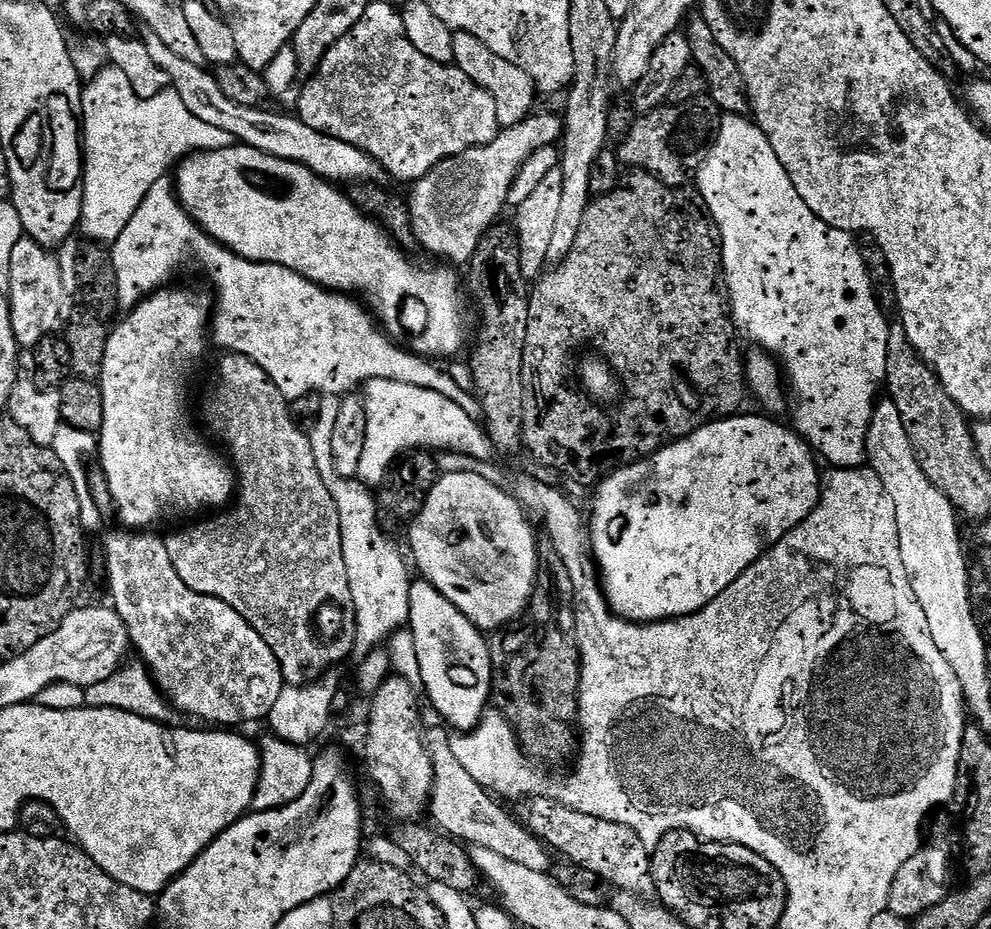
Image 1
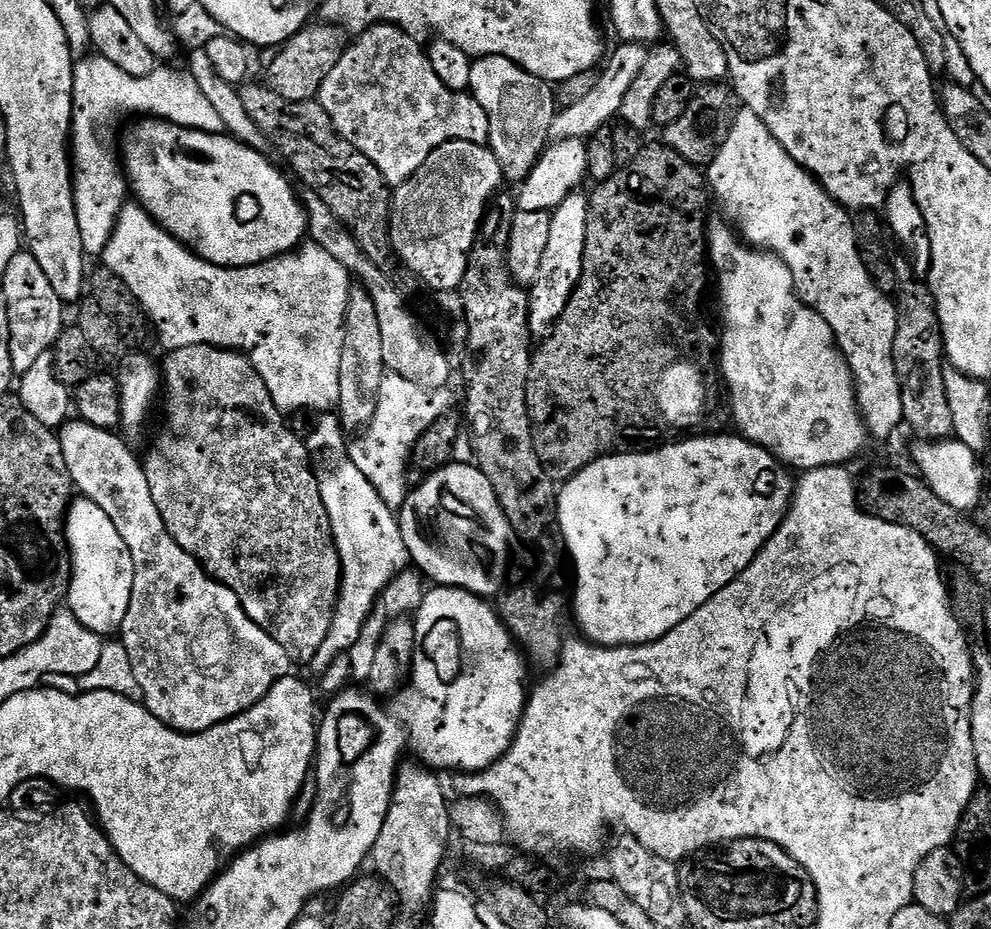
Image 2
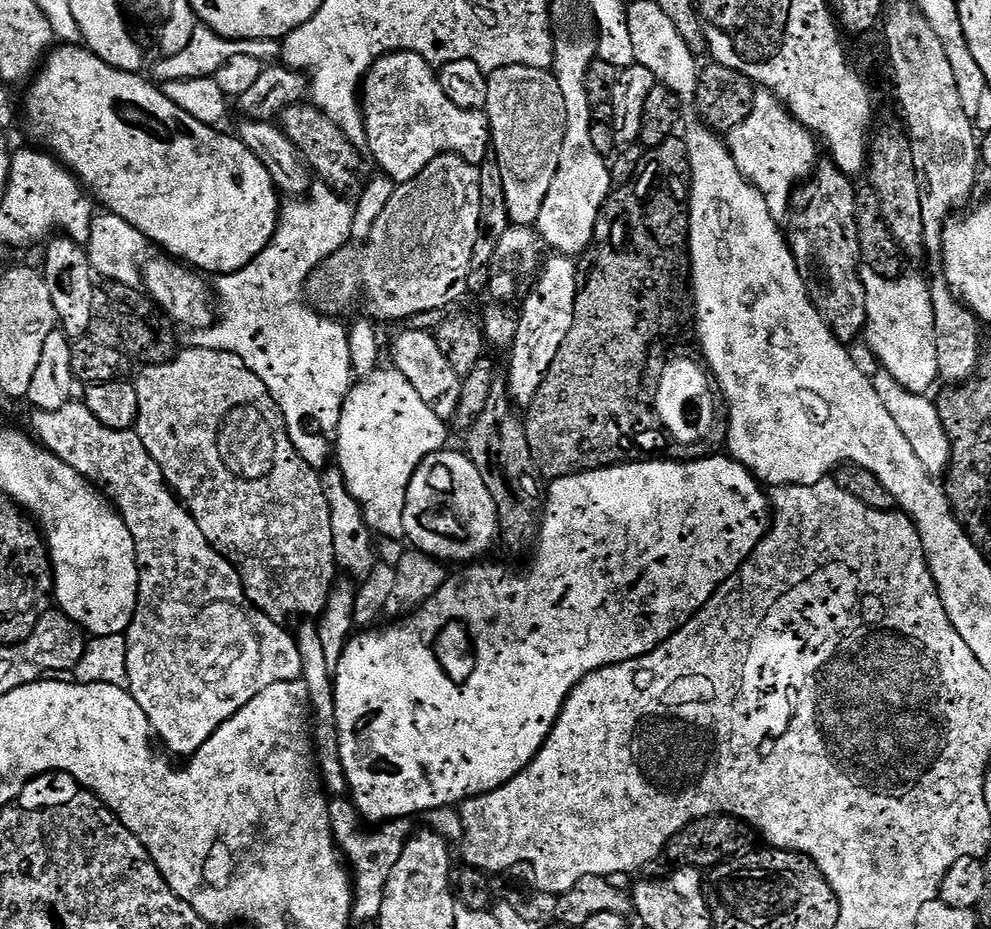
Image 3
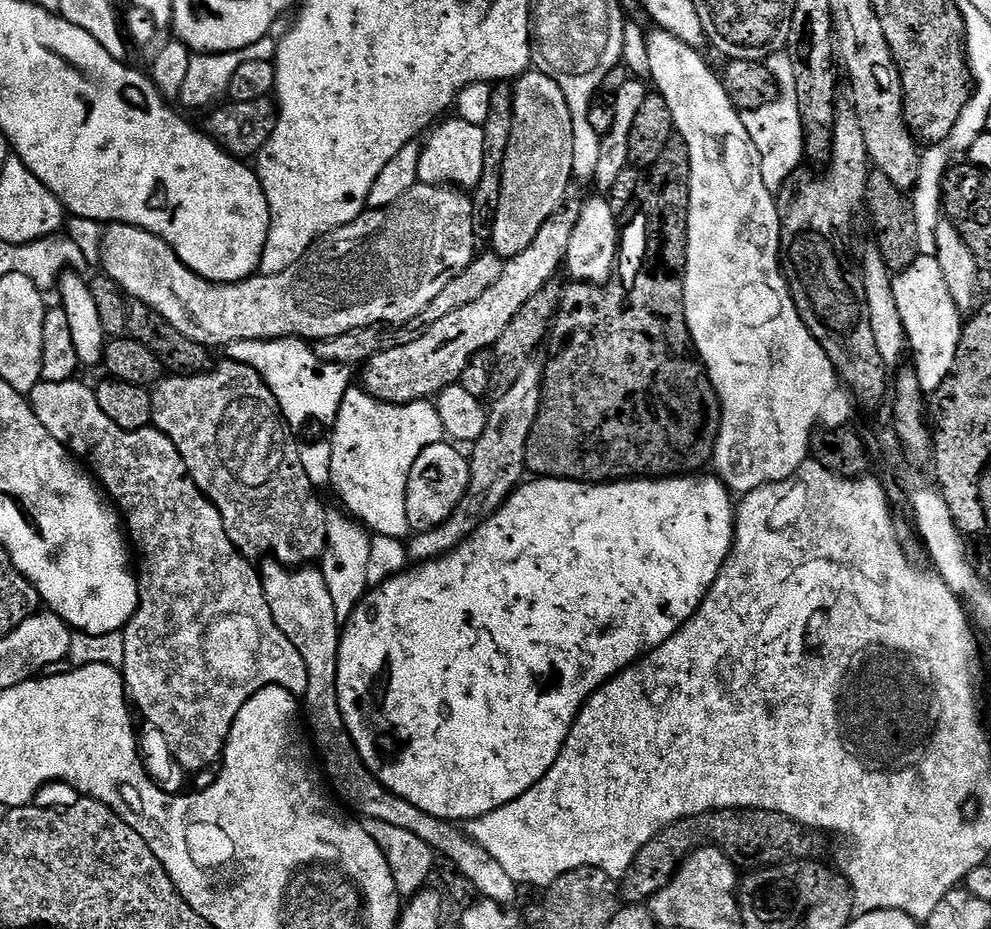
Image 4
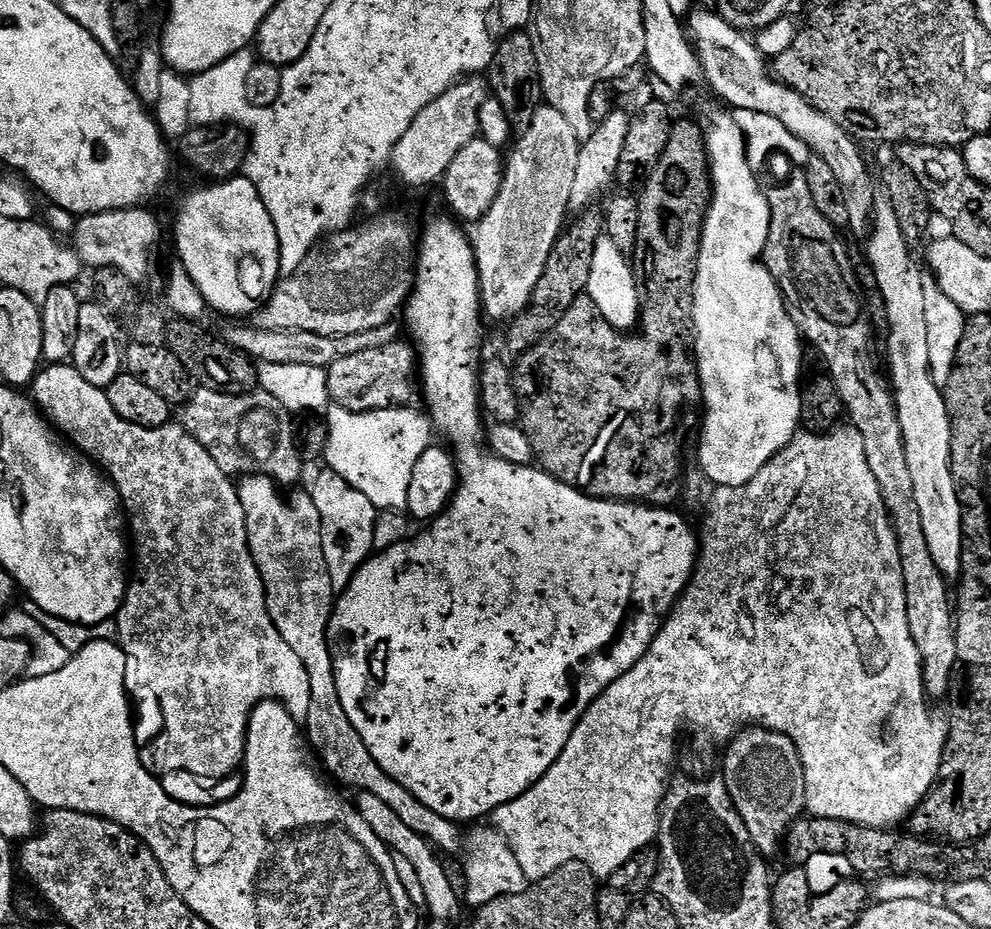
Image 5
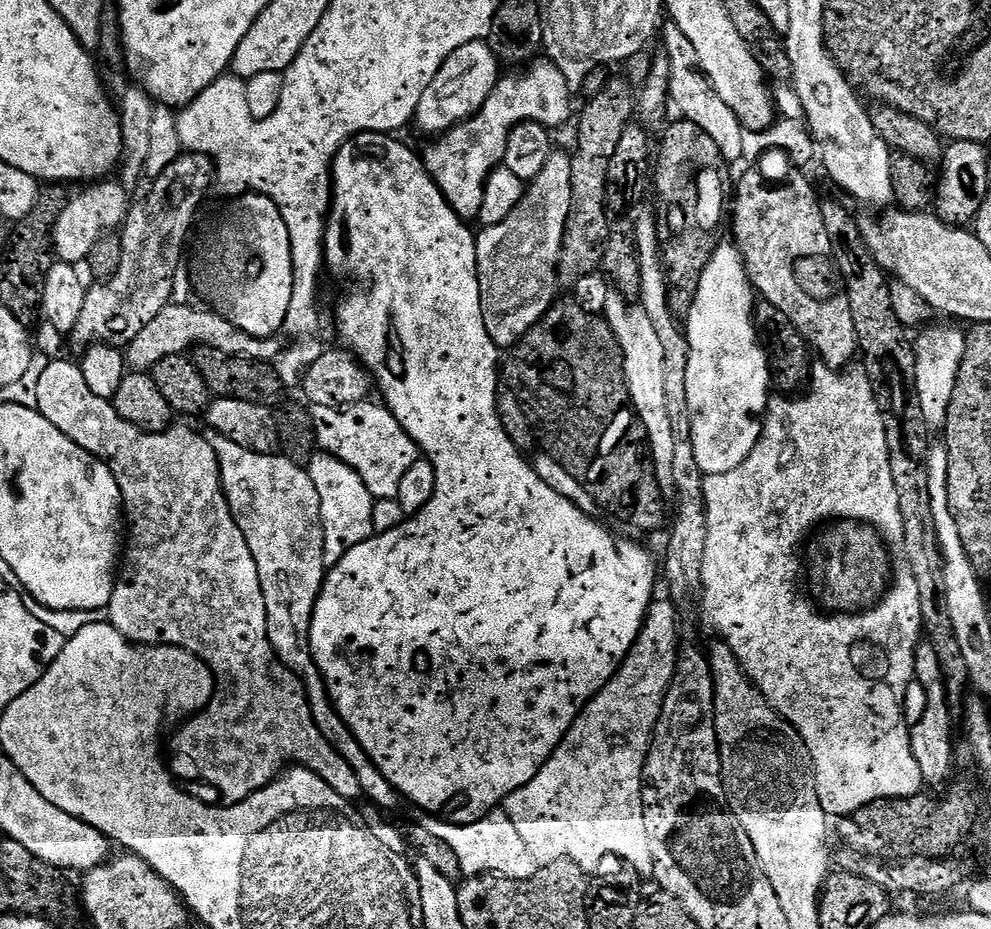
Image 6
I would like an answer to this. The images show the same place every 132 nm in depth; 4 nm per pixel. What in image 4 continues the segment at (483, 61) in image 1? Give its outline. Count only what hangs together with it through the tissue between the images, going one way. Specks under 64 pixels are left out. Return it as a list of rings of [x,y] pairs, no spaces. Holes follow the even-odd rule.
[[[529,70],[511,85],[511,90],[510,146],[506,146],[504,169],[500,175],[502,194],[490,233],[491,251],[501,258],[522,254],[522,250],[538,238],[538,230],[542,230],[547,220],[561,211],[563,204],[560,203],[567,198],[568,187],[574,184],[574,122],[570,118],[570,106],[566,106],[566,94],[562,94],[558,82],[554,82],[554,78],[546,78],[546,74],[539,70]]]

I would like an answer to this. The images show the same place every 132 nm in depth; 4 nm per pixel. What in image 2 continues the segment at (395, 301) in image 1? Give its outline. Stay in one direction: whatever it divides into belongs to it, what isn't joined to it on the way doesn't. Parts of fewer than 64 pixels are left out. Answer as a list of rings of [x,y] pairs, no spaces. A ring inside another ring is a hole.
[[[140,118],[136,125],[124,136],[124,152],[122,151],[122,167],[126,173],[126,179],[134,193],[135,199],[152,216],[160,227],[165,228],[175,240],[181,240],[187,244],[196,255],[203,260],[209,260],[220,268],[249,268],[255,264],[265,264],[267,260],[275,260],[278,256],[284,256],[287,252],[294,252],[301,247],[308,230],[308,214],[304,211],[301,197],[296,196],[292,184],[268,161],[269,157],[262,152],[256,152],[239,140],[232,139],[227,134],[214,132],[201,132],[199,128],[183,128],[177,124],[171,124],[168,120],[155,118]]]

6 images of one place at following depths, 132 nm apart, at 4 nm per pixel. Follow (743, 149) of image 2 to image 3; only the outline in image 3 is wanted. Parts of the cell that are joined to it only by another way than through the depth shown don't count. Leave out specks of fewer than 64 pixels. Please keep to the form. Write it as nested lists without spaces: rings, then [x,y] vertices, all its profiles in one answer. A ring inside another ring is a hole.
[[[767,90],[757,91],[752,113],[746,118],[746,122],[727,133],[726,143],[742,174],[763,194],[766,206],[770,206],[773,216],[777,218],[789,211],[790,193],[811,177],[818,164],[817,137],[794,119],[778,96]],[[864,268],[864,305],[868,322],[866,340],[876,351],[881,365],[887,366],[892,375],[908,389],[917,394],[931,393],[932,383],[940,375],[936,353],[935,310],[932,305],[930,284],[916,276],[901,275],[895,280],[874,274],[874,270]]]

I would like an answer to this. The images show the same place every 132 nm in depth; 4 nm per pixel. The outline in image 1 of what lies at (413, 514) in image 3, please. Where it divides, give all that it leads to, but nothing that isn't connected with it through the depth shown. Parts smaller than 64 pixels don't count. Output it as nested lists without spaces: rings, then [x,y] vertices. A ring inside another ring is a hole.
[[[445,472],[437,479],[422,510],[407,529],[412,556],[420,567],[419,575],[485,634],[519,621],[536,588],[538,539],[532,533],[532,524],[524,517],[523,511],[525,509],[515,495],[486,482],[486,478],[478,473]]]

